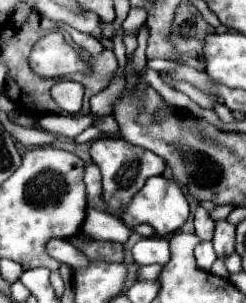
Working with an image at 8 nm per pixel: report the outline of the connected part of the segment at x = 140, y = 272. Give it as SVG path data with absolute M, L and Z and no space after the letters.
M141 266L137 268L137 280L155 280L163 266Z

